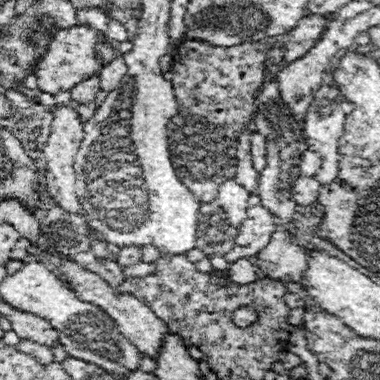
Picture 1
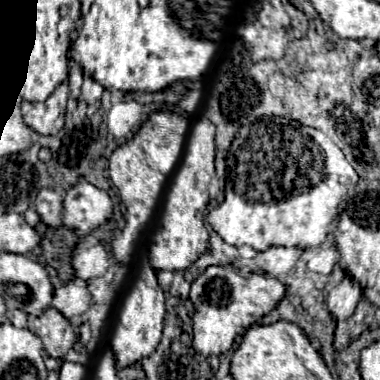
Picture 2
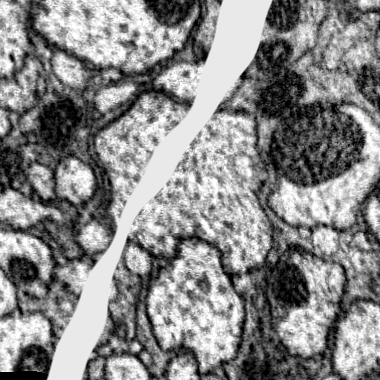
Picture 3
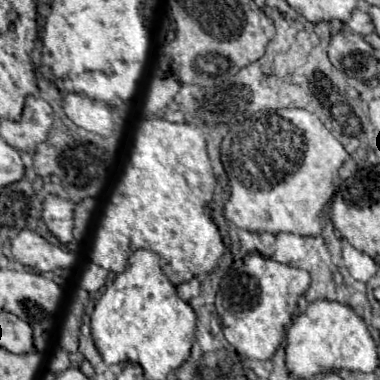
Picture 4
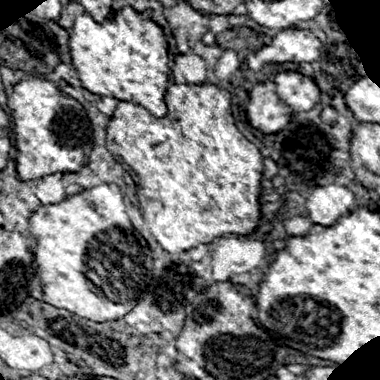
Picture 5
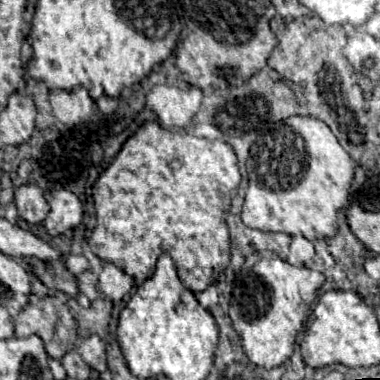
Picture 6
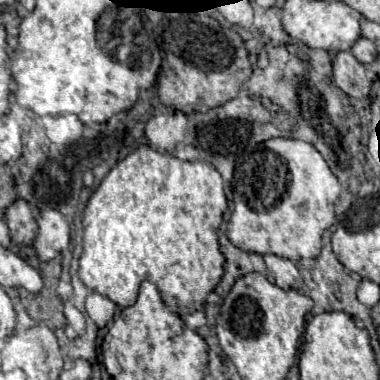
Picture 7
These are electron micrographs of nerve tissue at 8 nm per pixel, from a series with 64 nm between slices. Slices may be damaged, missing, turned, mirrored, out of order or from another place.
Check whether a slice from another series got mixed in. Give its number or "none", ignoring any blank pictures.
1

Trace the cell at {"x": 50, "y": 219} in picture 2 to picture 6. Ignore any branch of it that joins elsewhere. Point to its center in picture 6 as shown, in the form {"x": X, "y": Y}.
{"x": 32, "y": 207}

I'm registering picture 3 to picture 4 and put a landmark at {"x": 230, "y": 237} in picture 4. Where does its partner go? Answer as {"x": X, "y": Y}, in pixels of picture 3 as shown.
{"x": 277, "y": 228}

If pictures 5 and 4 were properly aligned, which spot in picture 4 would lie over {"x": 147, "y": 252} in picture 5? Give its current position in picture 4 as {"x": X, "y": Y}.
{"x": 228, "y": 148}

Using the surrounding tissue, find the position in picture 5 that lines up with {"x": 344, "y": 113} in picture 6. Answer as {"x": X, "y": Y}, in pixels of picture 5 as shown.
{"x": 82, "y": 338}

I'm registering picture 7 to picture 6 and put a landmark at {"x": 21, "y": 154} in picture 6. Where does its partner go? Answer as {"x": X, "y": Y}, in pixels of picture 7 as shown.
{"x": 11, "y": 172}

